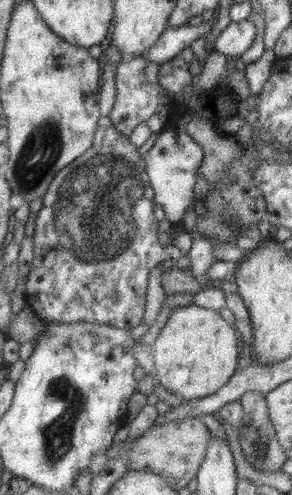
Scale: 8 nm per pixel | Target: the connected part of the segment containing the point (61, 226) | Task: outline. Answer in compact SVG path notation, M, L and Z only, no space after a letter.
M140 55L132 58L122 59L117 63L115 70L115 89L116 96L114 96L113 108L108 114L108 117L100 117L97 120L97 127L93 134L93 141L91 147L77 156L72 162L69 162L64 168L61 168L50 181L47 186L46 192L43 194L42 205L36 213L34 221L34 237L32 240L33 246L33 261L30 265L29 271L26 274L25 280L25 304L30 306L38 316L38 318L46 321L54 321L57 323L98 323L101 325L108 325L114 328L132 329L134 326L141 324L142 314L144 314L144 304L146 304L146 279L148 272L154 268L158 263L170 258L172 261L182 258L183 253L172 247L170 244L162 247L158 243L156 233L158 232L158 221L152 215L153 203L153 190L150 186L147 172L145 171L145 162L143 156L139 155L136 151L137 148L128 141L128 136L132 129L140 122L145 122L149 116L156 113L156 108L160 103L167 105L171 104L172 96L168 96L164 100L159 96L161 86L157 83L156 72L158 64L154 64L145 59L145 56Z

